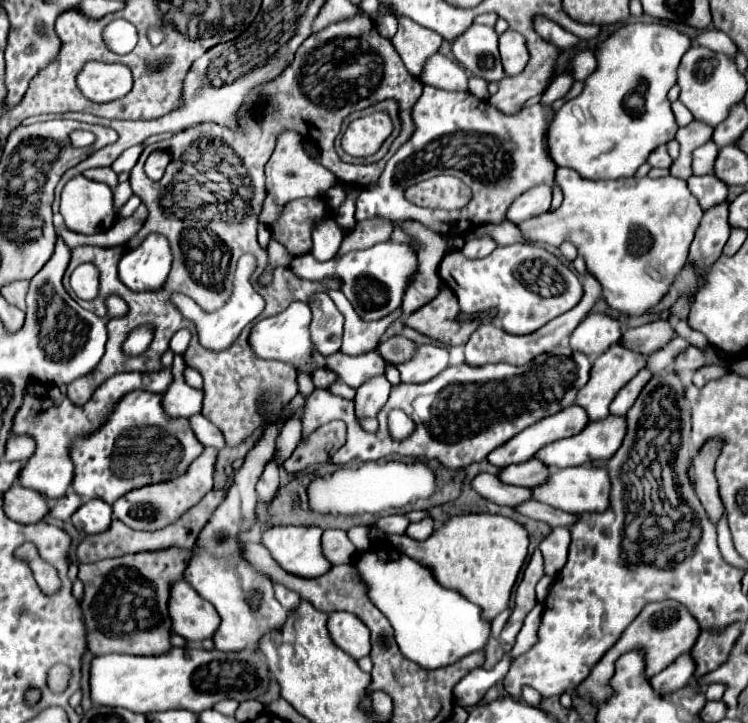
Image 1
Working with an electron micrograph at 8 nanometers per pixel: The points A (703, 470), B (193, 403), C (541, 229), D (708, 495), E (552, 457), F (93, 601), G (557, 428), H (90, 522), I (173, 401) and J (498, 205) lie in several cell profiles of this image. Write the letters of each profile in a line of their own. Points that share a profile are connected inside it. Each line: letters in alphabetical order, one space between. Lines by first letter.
A D
B I
C
E
F
G
H
J

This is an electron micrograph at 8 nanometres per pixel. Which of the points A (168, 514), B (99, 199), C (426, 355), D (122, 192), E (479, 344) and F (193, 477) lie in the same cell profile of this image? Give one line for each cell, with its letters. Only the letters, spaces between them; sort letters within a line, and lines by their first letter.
A F
B
C
D
E

